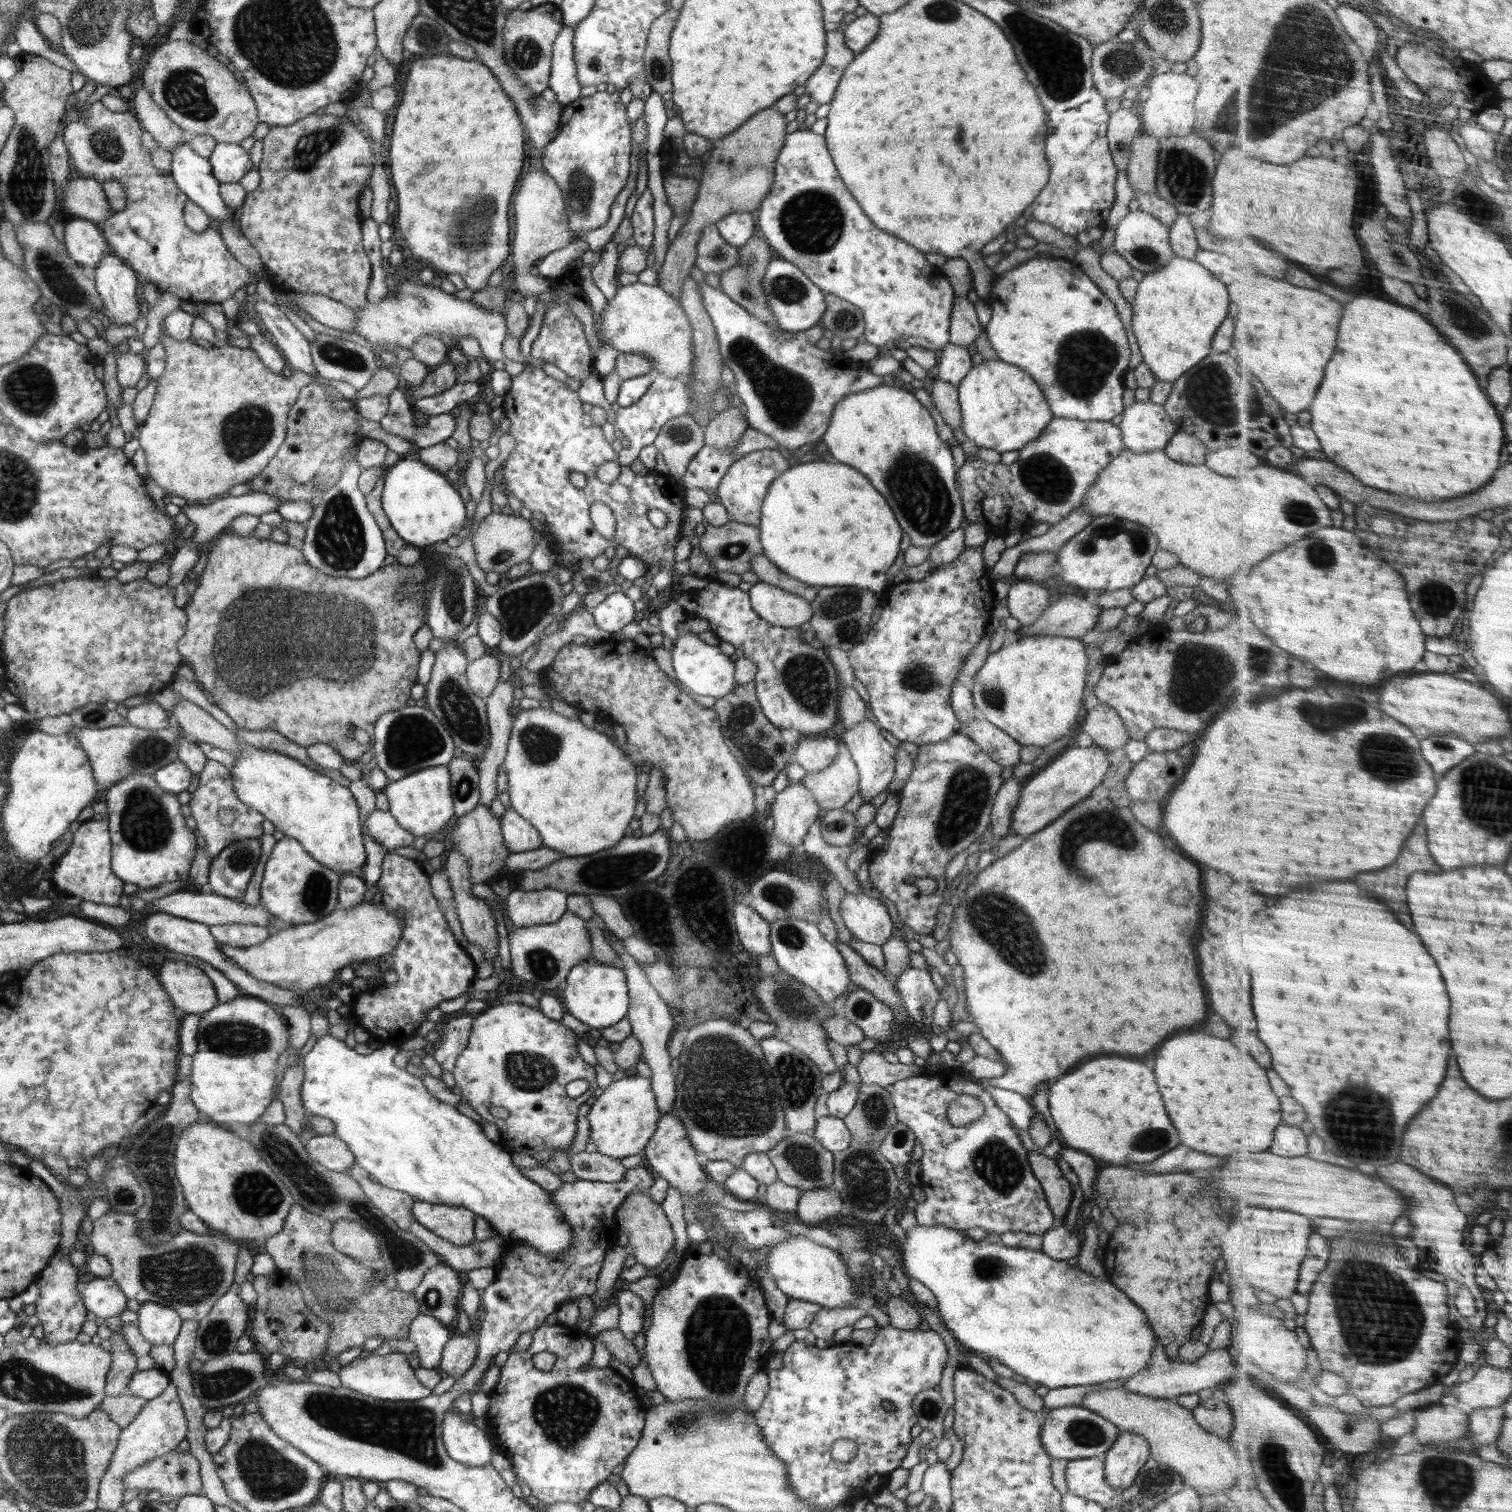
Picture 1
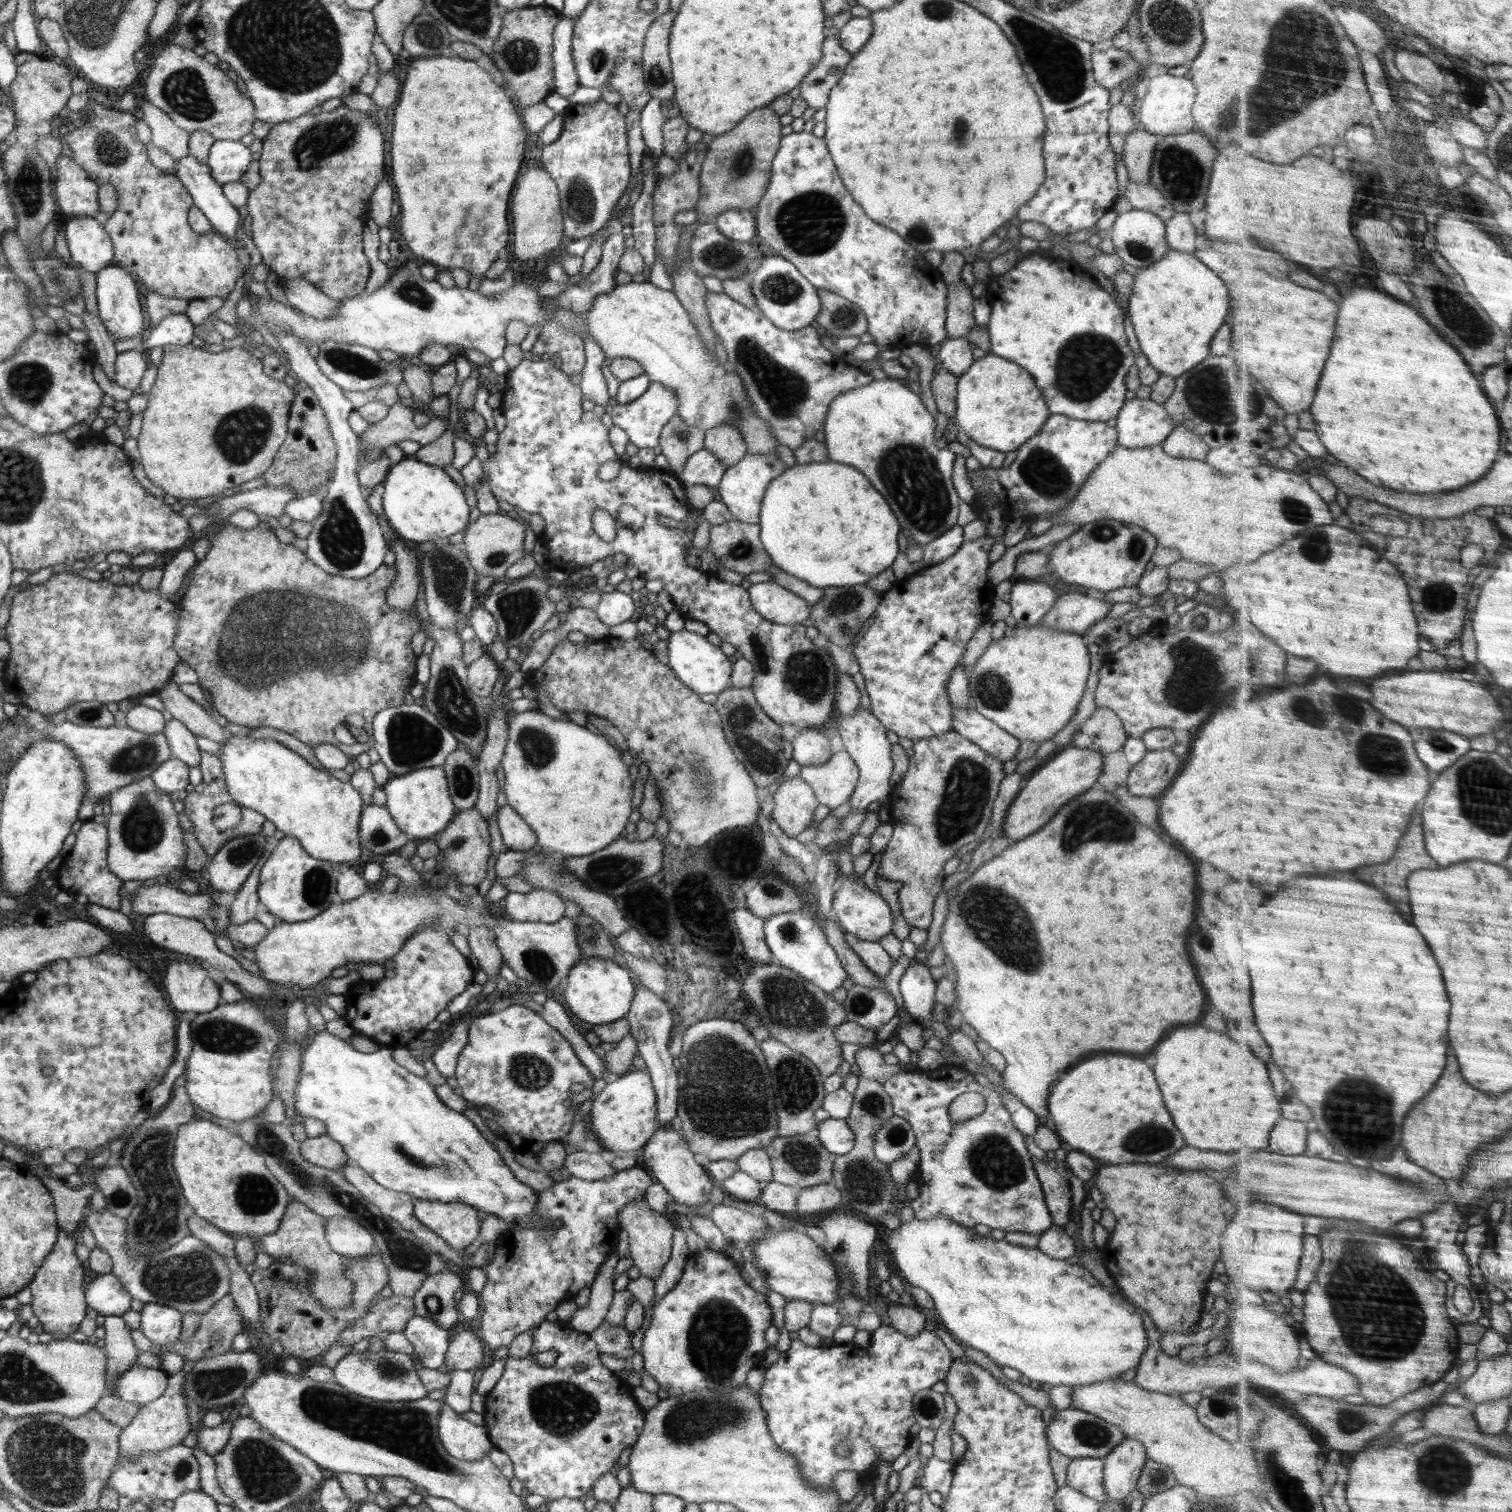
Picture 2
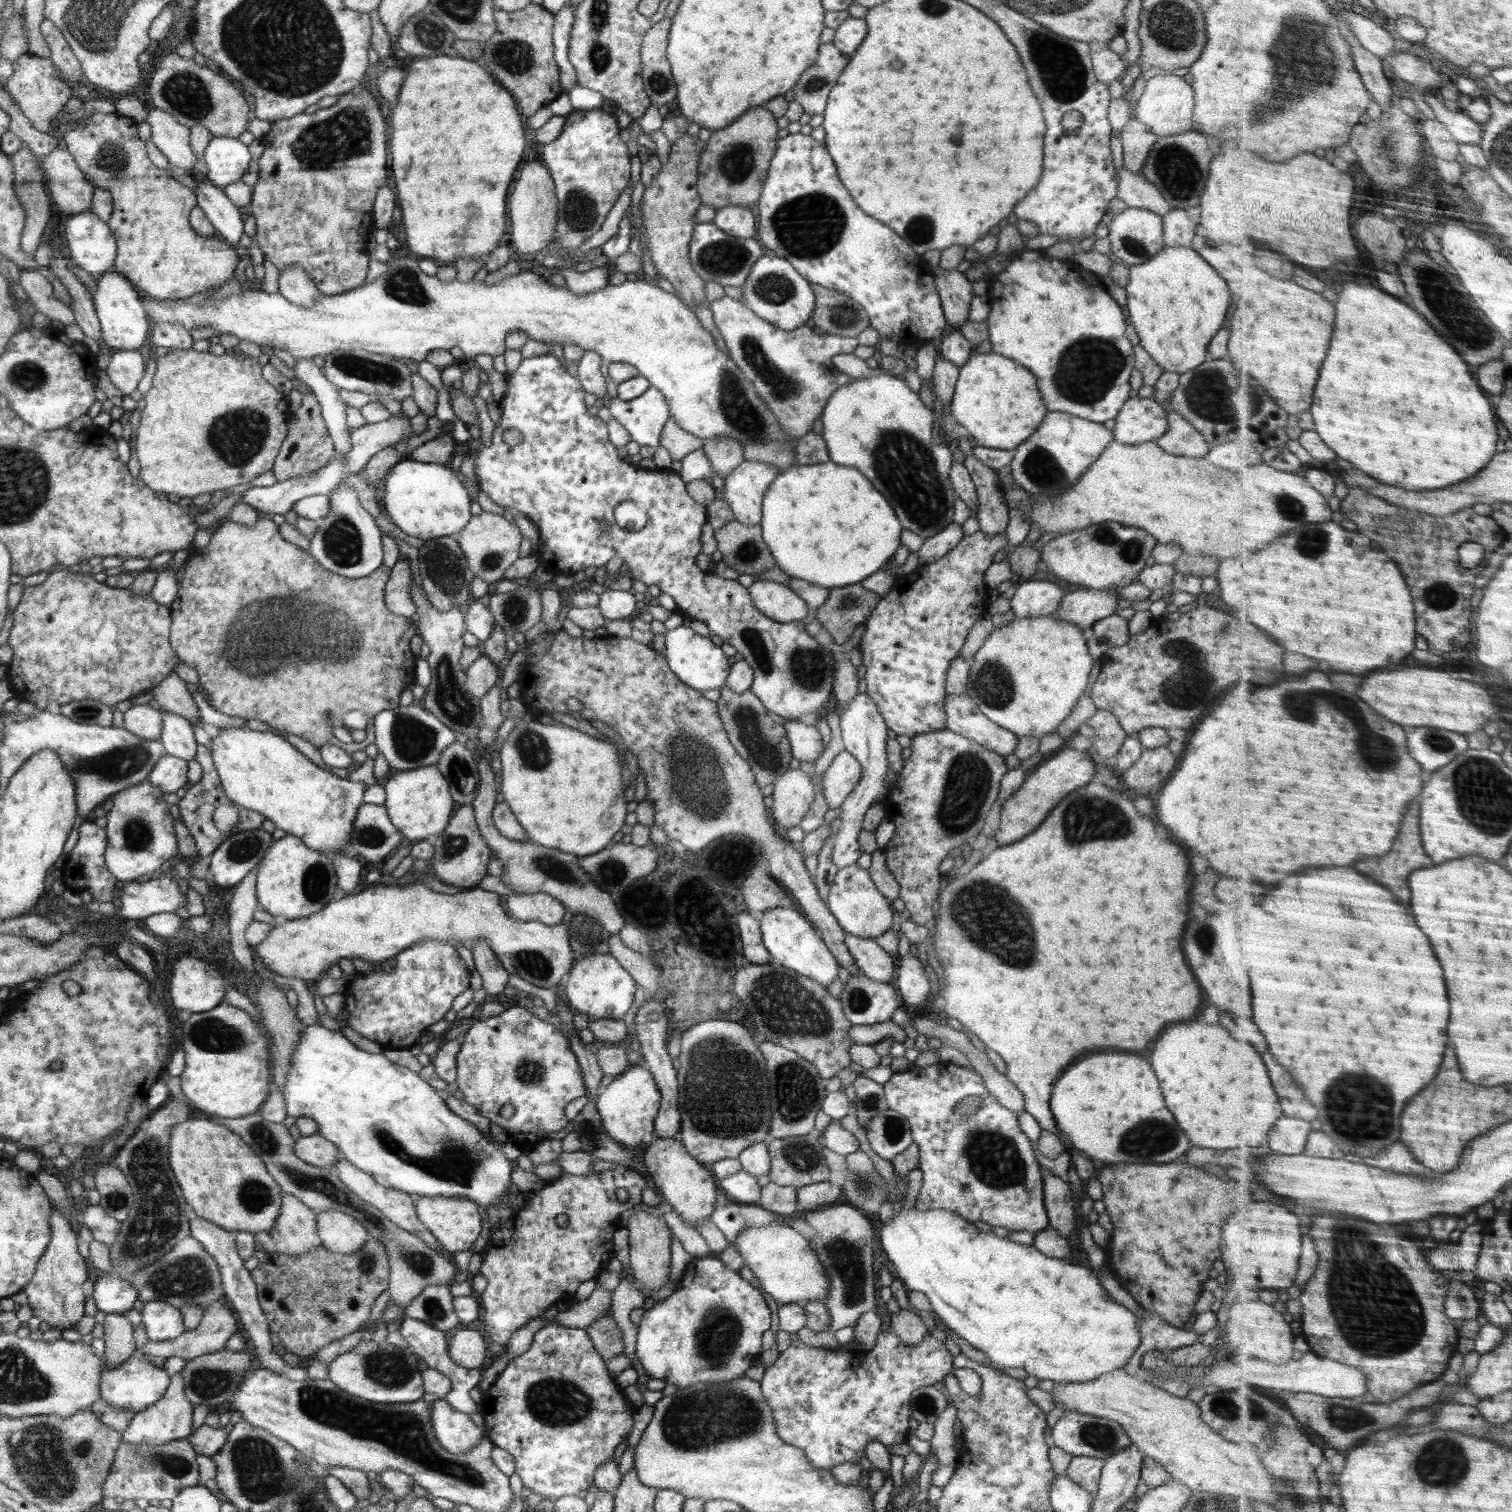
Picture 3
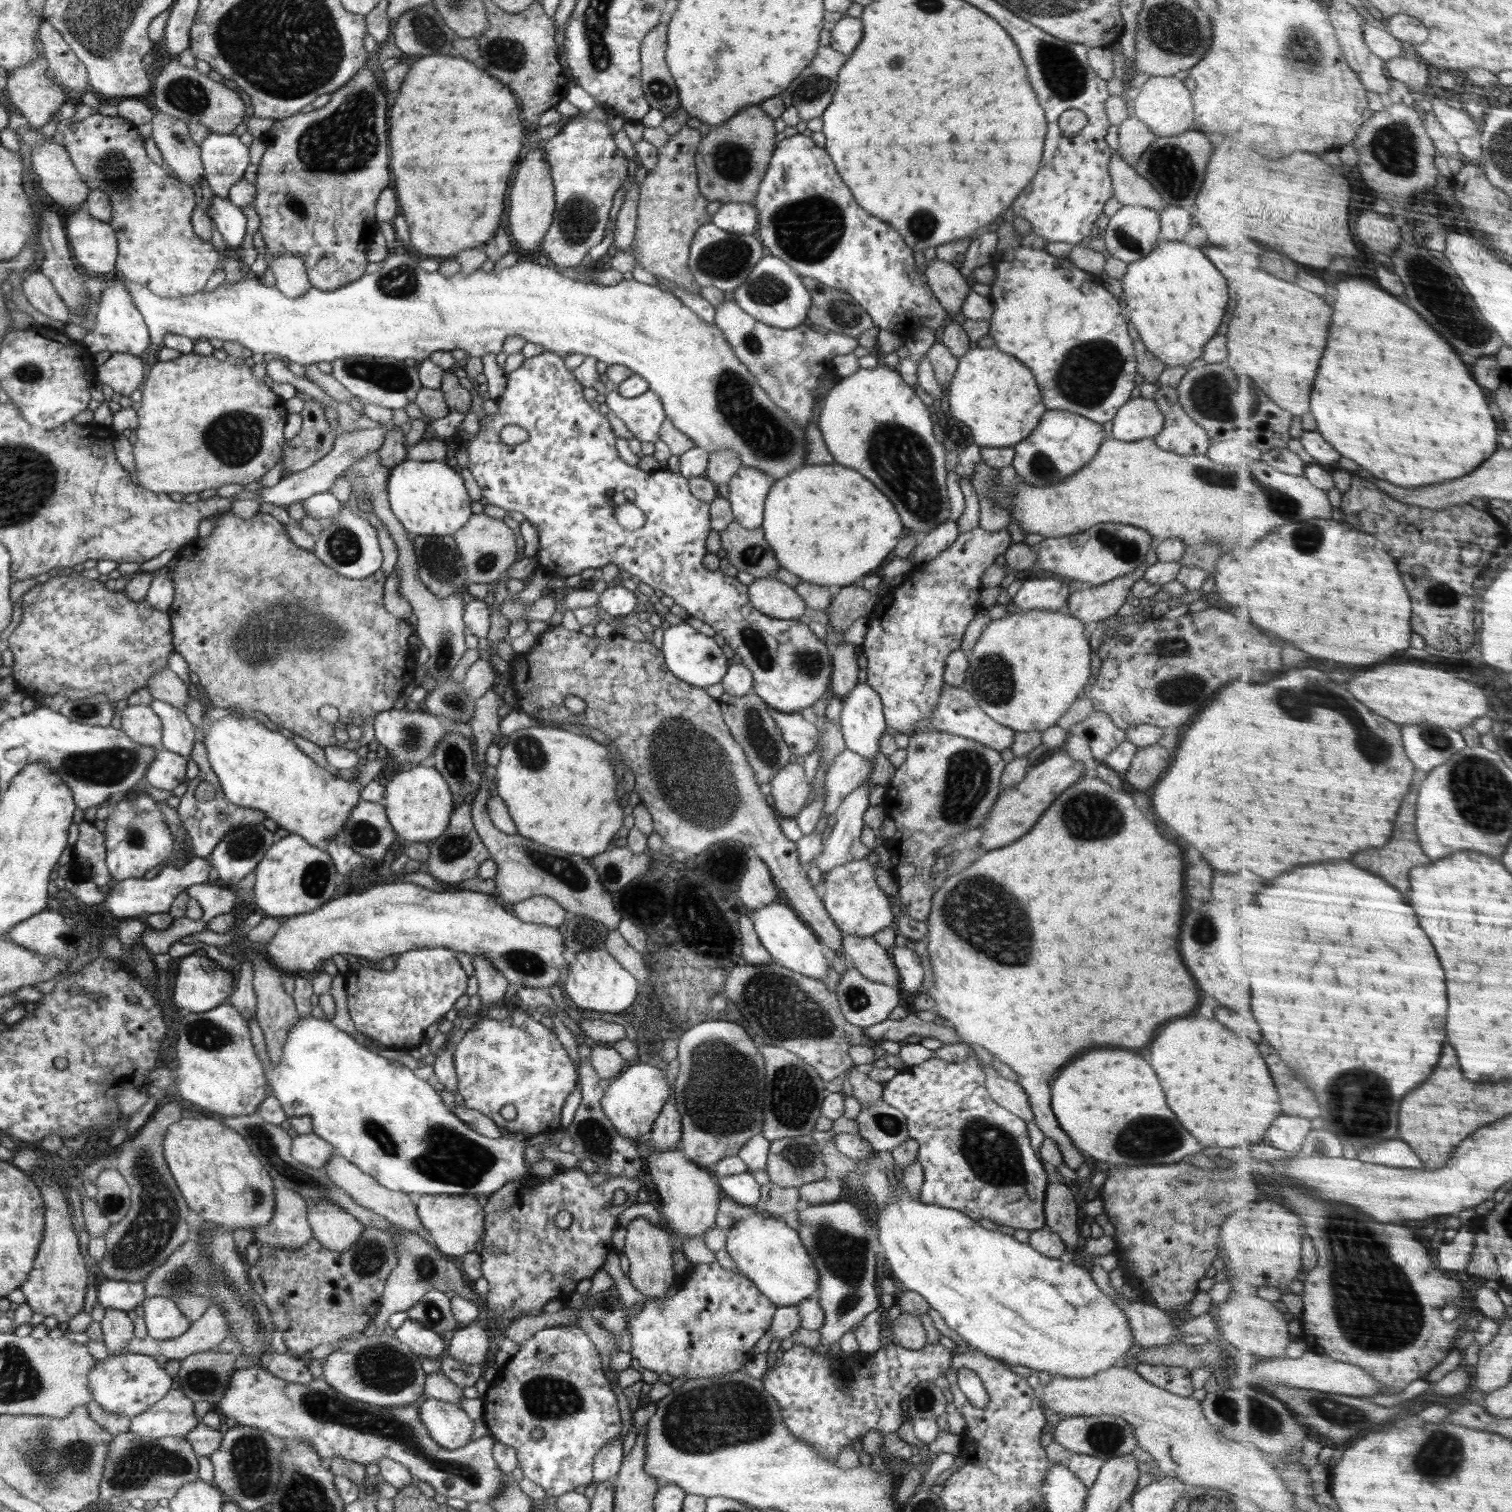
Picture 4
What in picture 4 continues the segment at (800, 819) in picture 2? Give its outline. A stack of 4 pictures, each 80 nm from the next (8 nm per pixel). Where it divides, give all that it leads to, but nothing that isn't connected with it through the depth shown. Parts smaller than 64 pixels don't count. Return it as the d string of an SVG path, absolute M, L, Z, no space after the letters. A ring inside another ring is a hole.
M802 761L786 764L770 783L774 808L780 819L796 818L797 814L806 806L808 796L810 796L810 784Z

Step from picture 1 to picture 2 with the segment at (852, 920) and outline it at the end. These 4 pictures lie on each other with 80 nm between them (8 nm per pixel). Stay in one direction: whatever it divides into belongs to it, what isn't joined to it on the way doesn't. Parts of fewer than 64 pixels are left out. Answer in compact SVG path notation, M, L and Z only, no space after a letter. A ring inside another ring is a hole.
M853 872L853 874L841 874L838 877L840 888L833 896L834 918L840 921L846 934L853 935L858 939L877 942L882 937L892 933L894 919L890 913L888 903L880 894L864 887L863 875Z

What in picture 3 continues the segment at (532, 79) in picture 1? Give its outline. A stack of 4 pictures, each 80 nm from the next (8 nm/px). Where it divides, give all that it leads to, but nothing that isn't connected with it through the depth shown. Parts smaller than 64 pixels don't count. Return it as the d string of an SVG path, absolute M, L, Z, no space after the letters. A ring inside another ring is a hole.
M531 3L528 7L516 12L508 12L495 8L494 20L496 20L496 32L484 42L484 60L490 66L490 70L498 76L498 80L512 92L518 106L522 108L524 116L530 118L533 112L542 107L549 107L553 100L566 93L559 81L559 68L554 60L553 23L554 15L541 5Z

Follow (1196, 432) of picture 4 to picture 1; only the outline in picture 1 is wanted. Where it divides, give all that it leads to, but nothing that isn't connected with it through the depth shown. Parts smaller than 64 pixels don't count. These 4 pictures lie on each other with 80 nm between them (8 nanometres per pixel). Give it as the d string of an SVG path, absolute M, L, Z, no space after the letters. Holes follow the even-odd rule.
M1176 431L1174 437L1168 441L1163 452L1178 463L1190 465L1205 465L1207 454L1206 446L1192 435Z

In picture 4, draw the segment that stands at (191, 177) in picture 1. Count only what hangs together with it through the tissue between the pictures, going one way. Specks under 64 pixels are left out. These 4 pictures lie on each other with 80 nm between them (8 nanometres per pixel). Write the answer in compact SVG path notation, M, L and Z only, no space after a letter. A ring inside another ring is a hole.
M214 195L210 208L208 208L208 214L228 244L229 250L238 254L246 234L246 216L240 207L234 206L229 200Z

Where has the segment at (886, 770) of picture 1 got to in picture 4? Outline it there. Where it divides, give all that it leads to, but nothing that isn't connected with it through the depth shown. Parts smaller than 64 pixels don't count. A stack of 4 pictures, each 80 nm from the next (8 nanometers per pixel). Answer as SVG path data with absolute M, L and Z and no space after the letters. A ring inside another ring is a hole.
M859 681L850 694L842 698L842 712L840 713L841 731L845 740L845 748L856 754L861 754L866 760L874 762L878 754L879 740L885 732L887 724L883 716L883 704L880 695L867 683ZM869 777L855 791L844 797L834 813L837 820L836 824L834 824L833 830L829 832L827 839L823 841L822 852L816 857L816 864L822 873L832 870L835 866L852 863L854 860L867 857L872 851L872 848L860 841L860 833L862 828L865 827L863 816L868 808L868 797L870 796L870 790L872 790L872 787L867 785Z

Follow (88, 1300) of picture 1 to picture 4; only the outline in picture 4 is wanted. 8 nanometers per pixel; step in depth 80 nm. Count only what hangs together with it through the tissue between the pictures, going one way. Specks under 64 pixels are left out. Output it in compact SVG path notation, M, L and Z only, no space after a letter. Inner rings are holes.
M104 1279L97 1286L97 1301L105 1309L134 1310L146 1297L145 1283L141 1281Z

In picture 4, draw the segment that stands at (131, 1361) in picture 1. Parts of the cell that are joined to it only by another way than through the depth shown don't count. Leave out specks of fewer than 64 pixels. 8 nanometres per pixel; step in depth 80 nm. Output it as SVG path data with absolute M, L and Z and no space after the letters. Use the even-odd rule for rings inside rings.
M106 1308L100 1324L104 1335L103 1341L110 1356L128 1351L128 1343L135 1337L135 1326L127 1311Z

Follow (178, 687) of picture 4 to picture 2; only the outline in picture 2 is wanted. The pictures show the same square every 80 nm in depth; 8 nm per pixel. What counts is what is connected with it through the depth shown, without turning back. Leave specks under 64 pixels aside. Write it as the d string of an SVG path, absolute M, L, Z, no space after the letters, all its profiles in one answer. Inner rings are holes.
M171 679L156 693L162 699L165 709L175 720L184 723L195 736L205 736L219 745L224 744L229 736L227 730L220 727L200 704L184 695L178 689L179 685Z

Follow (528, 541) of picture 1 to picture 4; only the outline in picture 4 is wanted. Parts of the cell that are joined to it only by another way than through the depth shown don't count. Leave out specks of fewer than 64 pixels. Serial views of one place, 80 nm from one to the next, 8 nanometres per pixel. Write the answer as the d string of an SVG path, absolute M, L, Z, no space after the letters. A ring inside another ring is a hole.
M473 514L453 535L460 556L465 564L466 580L469 583L489 584L507 574L508 568L515 563L518 548L514 530L508 527L503 520L490 518L486 514Z

